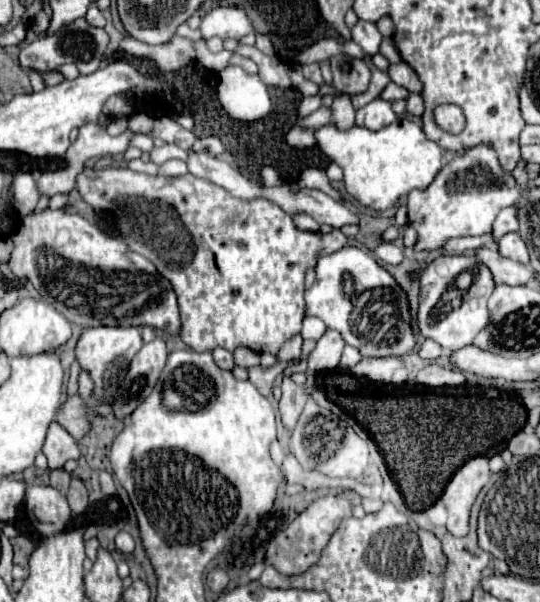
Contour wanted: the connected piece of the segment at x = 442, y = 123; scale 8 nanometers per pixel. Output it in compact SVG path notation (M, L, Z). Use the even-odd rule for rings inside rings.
M441 104L433 110L433 120L435 124L449 132L449 134L459 134L463 132L465 128L465 116L463 116L463 110L455 104Z

